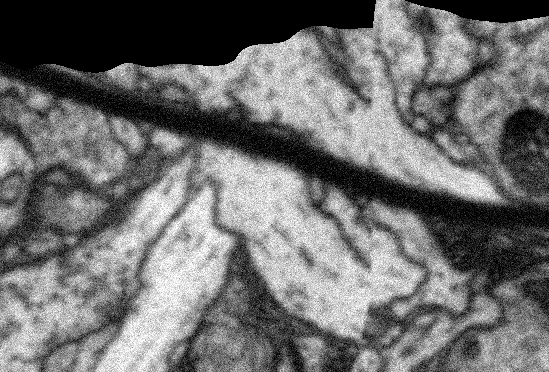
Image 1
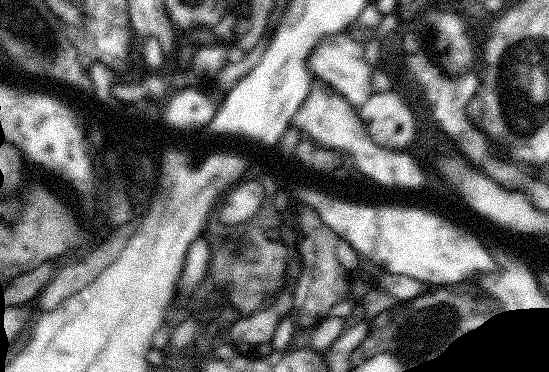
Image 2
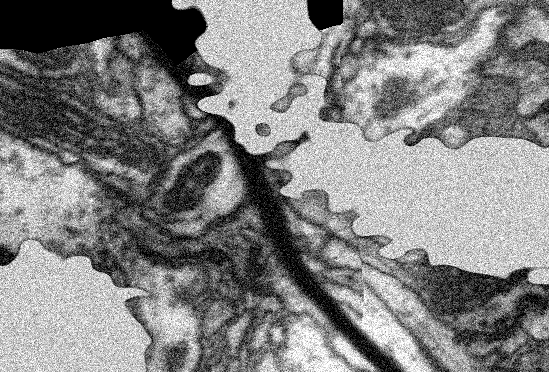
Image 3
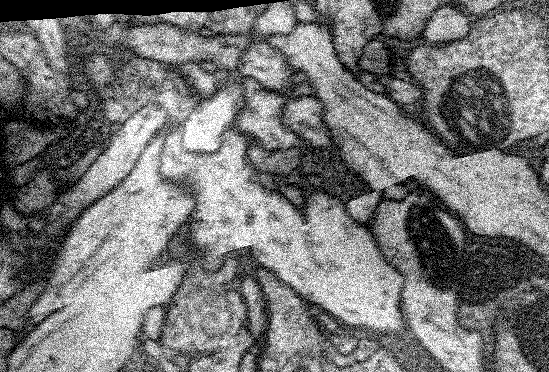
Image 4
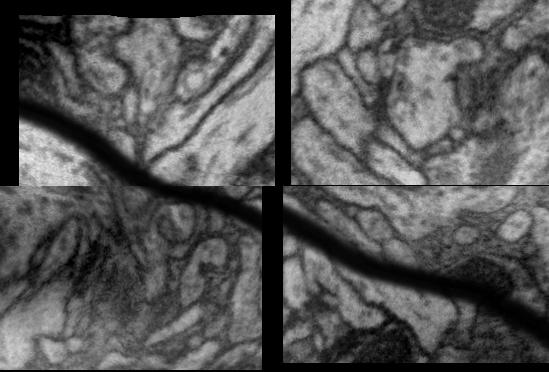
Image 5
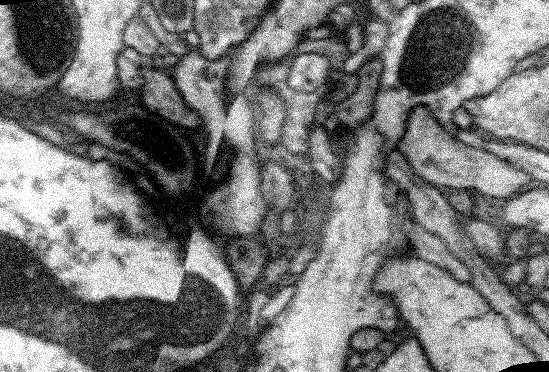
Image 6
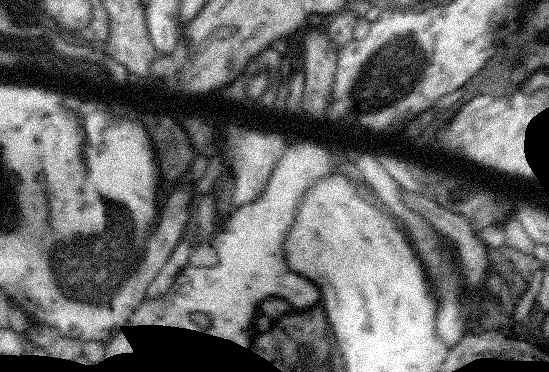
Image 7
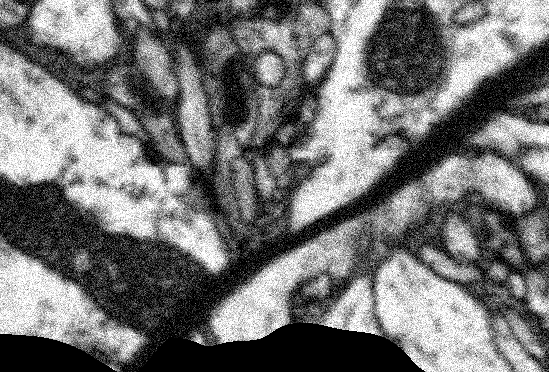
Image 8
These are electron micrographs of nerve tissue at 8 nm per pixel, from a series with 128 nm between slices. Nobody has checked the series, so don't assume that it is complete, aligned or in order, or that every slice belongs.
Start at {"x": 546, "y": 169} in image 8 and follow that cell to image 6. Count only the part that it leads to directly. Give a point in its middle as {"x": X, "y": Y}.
{"x": 541, "y": 165}

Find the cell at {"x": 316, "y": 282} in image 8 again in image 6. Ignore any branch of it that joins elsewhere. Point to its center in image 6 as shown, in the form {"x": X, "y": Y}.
{"x": 365, "y": 339}

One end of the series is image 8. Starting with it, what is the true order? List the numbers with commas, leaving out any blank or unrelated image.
8, 6, 7, 3, 5, 2, 4, 1

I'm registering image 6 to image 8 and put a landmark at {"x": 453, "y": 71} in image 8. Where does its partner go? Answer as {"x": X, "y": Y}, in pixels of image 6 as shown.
{"x": 476, "y": 59}

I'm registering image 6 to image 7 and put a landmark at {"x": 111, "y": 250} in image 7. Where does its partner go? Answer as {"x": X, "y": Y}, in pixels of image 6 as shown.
{"x": 192, "y": 312}

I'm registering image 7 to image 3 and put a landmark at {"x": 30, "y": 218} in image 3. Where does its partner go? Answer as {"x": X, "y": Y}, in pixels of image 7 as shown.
{"x": 0, "y": 93}

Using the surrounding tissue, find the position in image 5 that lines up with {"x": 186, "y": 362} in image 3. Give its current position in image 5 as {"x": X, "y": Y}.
{"x": 158, "y": 306}

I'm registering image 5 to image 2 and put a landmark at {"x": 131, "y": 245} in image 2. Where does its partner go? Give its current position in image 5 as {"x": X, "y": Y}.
{"x": 73, "y": 248}

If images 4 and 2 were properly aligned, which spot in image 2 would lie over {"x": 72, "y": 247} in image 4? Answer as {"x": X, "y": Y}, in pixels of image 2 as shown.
{"x": 161, "y": 174}

